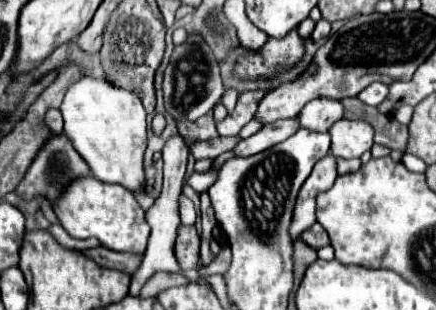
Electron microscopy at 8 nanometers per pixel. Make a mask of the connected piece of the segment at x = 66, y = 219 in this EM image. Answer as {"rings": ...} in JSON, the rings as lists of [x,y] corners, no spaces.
{"rings":[[[92,175],[78,177],[72,185],[66,185],[60,197],[52,203],[52,209],[60,225],[68,231],[68,235],[76,239],[96,237],[104,247],[114,251],[134,251],[134,253],[146,251],[150,225],[146,223],[144,211],[138,205],[136,197],[120,185],[104,183]]]}

